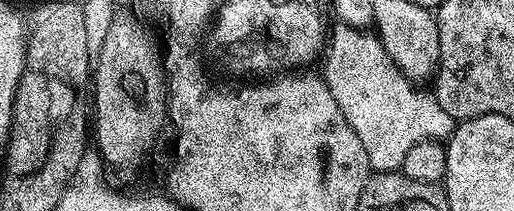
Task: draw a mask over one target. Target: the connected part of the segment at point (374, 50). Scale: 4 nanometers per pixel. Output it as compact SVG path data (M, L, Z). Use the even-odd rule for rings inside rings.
M332 26L321 78L329 93L333 93L333 101L337 101L341 113L345 113L345 121L353 125L353 133L357 133L365 148L372 172L399 171L417 141L450 139L457 120L441 109L434 94L418 95L416 86L393 65L381 41L374 34L367 34L371 33L358 27Z

